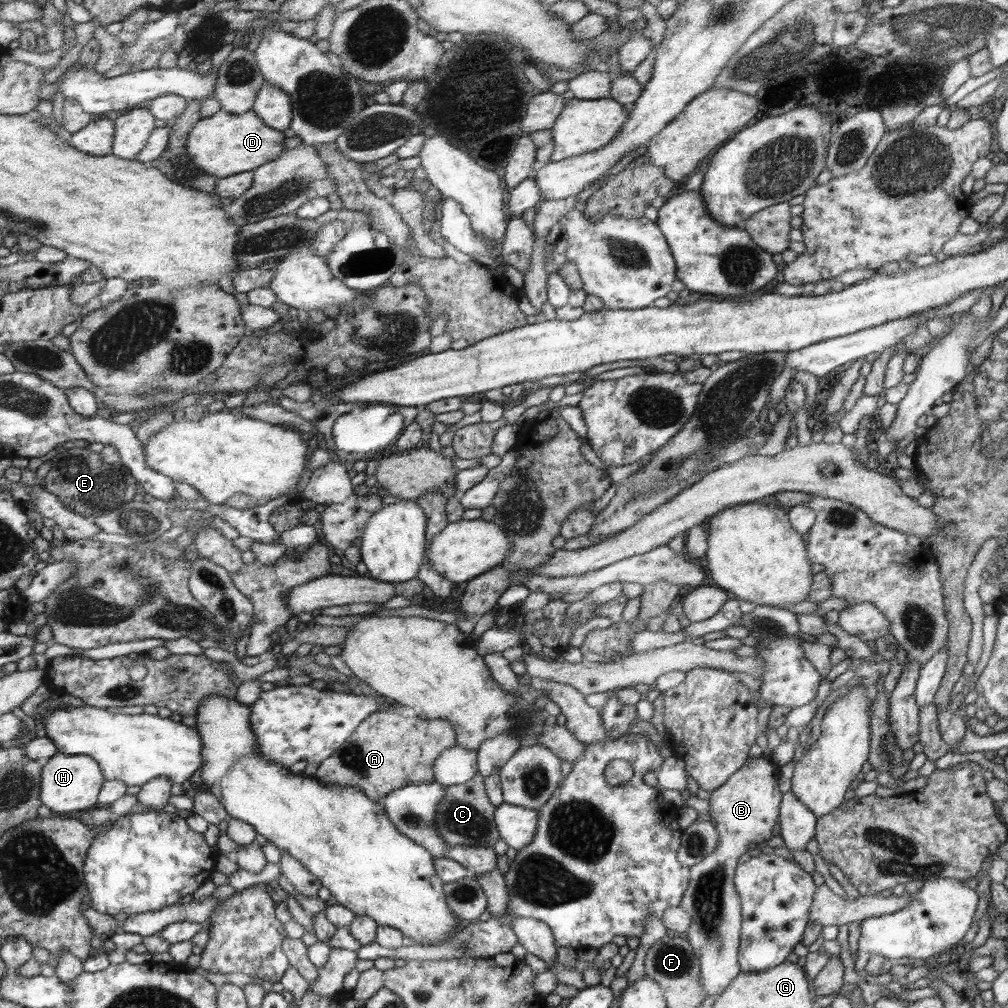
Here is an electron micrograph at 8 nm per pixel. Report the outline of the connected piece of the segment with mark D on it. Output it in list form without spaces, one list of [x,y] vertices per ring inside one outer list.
[[[220,109],[209,117],[202,117],[189,133],[186,149],[193,164],[205,174],[217,179],[254,172],[264,164],[277,160],[288,148],[276,148],[284,144],[284,134],[270,128],[253,110],[241,115]]]

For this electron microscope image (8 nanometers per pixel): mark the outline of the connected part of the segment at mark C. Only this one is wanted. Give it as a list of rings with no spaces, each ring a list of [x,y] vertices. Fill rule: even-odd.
[[[476,774],[464,784],[446,787],[446,798],[438,803],[436,828],[449,846],[493,847],[501,838],[496,825],[495,806],[488,800],[483,779],[482,774]]]

